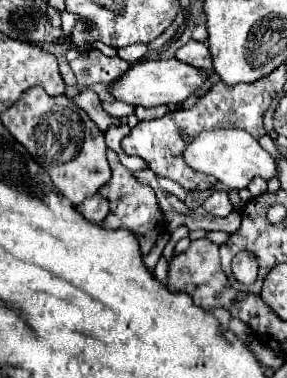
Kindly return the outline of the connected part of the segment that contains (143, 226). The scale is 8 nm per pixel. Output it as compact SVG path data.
M109 148L107 150L107 160L111 164L111 170L113 170L113 176L111 176L111 182L107 186L101 188L99 194L103 194L109 202L111 202L111 212L109 216L105 218L103 226L109 228L109 230L117 230L117 228L125 228L129 232L133 232L141 244L141 254L149 254L149 250L155 246L159 234L163 232L165 228L165 222L163 222L163 214L161 214L161 208L157 206L157 198L153 194L153 188L151 186L141 186L135 178L133 178L133 172L129 172L121 162L119 162L119 156Z

